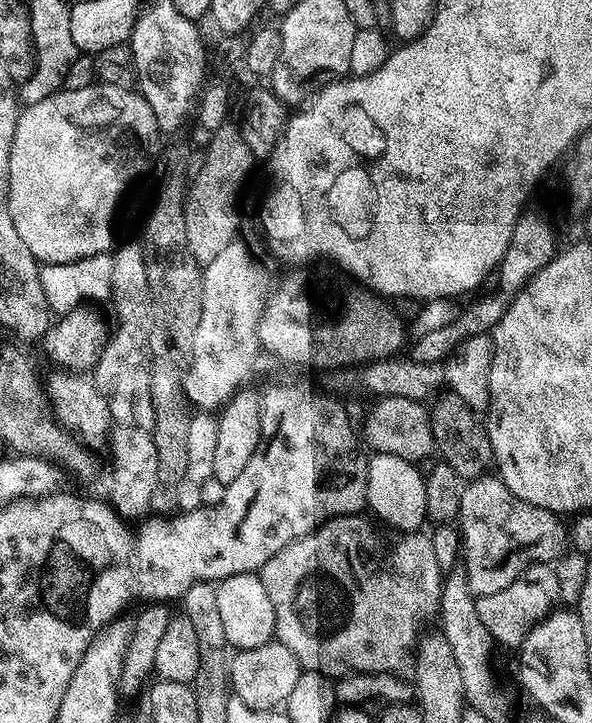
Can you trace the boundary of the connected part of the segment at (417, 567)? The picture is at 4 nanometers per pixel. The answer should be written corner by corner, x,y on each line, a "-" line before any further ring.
353,514
323,521
319,528
306,533
301,540
290,542
282,550
278,550
278,554
274,554
274,558
270,558
270,562
263,564
259,570
258,575
262,586
266,586
266,594
270,594
270,602
274,605
275,639
284,644
286,650
290,650
290,654
294,654
294,658
298,658
301,669
305,672
317,672
329,678
346,676
349,672
411,673
417,660
418,641
416,642
416,639
420,636
420,624
426,623
427,620
435,621
439,617
445,573
441,572
438,562
434,559
431,535
420,530
393,534
391,531
377,526
371,519
363,520
362,517
363,515

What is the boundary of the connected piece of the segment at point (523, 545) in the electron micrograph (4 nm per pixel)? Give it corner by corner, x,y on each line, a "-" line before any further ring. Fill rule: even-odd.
486,474
479,480
465,483
458,527
462,569
472,595
477,597
498,594
498,590
506,590
506,586
510,586
510,582
514,582
514,578
518,578
518,574
524,572
528,565
555,561
565,547
563,544
566,544
566,528
565,525
564,528
560,525
560,520
561,517
557,513
518,498
518,494
509,490
499,475

